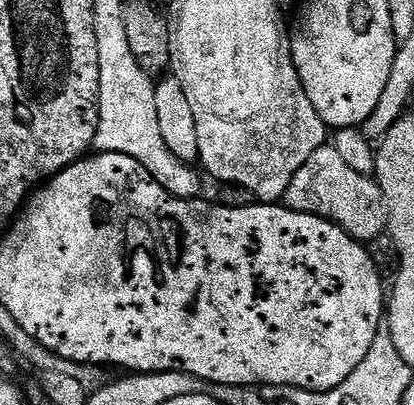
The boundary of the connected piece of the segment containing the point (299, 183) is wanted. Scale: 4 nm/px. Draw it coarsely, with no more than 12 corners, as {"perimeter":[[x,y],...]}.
{"perimeter":[[325,144],[297,168],[288,210],[328,218],[359,242],[384,237],[374,177]]}

